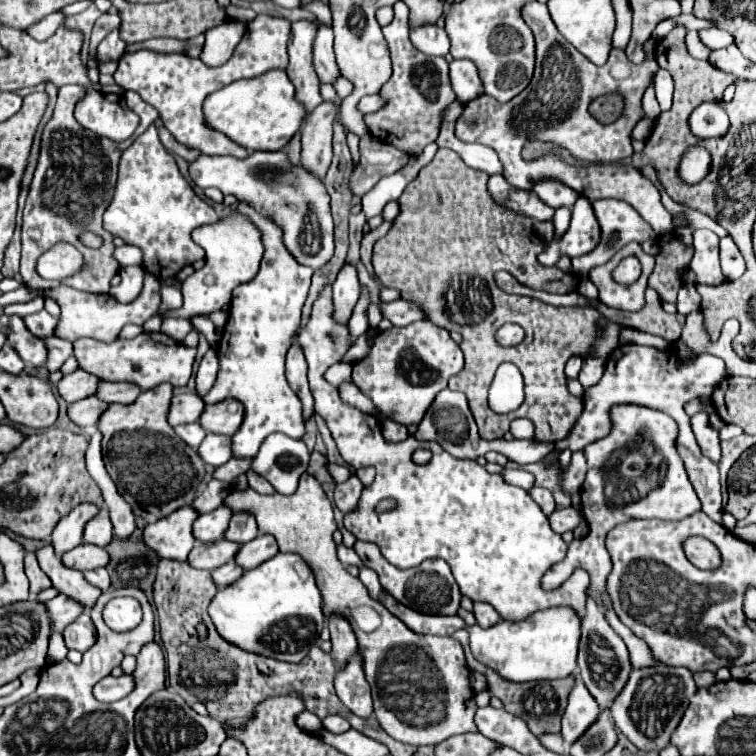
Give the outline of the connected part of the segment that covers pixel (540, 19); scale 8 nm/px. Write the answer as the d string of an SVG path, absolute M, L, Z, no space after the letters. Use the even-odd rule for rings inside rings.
M533 1L527 3L521 9L523 21L531 27L535 41L537 41L537 63L535 63L535 75L529 83L529 87L511 99L509 103L499 103L497 99L489 95L481 95L465 105L465 115L459 117L455 135L457 139L465 143L483 143L497 151L505 171L505 179L519 187L519 189L531 189L533 183L533 171L531 163L521 157L521 145L531 139L551 141L565 149L569 149L577 159L589 161L589 163L617 163L623 161L633 153L629 131L641 121L643 107L641 97L649 85L649 79L657 73L659 65L655 61L643 61L641 65L633 67L633 73L625 81L615 81L609 73L611 65L615 61L625 61L627 55L623 49L613 49L609 55L609 61L603 67L597 67L585 59L553 25L547 5ZM605 93L621 93L625 97L625 109L623 115L611 123L601 125L597 119L593 119L587 111L589 103Z

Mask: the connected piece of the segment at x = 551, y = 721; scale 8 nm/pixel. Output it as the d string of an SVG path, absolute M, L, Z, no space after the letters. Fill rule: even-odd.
M487 669L485 673L487 677L487 687L489 691L499 697L505 705L505 711L509 711L515 717L521 717L529 731L535 735L543 735L543 733L559 733L561 731L561 715L567 707L567 697L569 691L573 689L573 683L577 679L577 675L569 675L565 679L557 679L557 681L525 681L525 683L513 683L507 679L501 679L501 675L497 675L497 671Z

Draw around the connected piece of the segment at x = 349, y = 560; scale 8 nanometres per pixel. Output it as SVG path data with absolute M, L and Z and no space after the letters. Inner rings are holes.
M339 545L339 547L337 547L337 553L339 553L339 559L341 559L341 563L343 563L343 565L355 565L355 567L363 567L361 559L355 555L355 551L353 551L353 549L347 549L345 545Z

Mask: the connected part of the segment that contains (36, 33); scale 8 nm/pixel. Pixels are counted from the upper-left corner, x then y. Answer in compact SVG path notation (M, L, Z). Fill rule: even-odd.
M56 12L45 17L41 23L29 27L27 33L29 33L33 39L37 39L37 41L47 41L47 39L57 31L57 27L65 24L65 21L66 17L61 12Z

